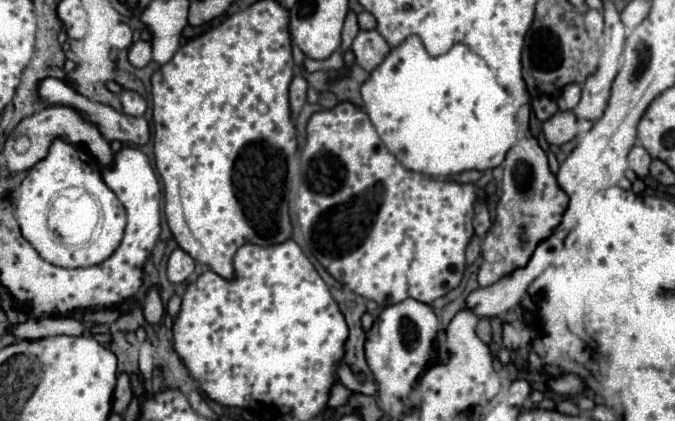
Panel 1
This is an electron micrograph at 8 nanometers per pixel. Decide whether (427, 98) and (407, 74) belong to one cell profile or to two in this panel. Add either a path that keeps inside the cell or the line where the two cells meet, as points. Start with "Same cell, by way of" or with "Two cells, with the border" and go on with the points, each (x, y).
Same cell, by way of (416, 86)

